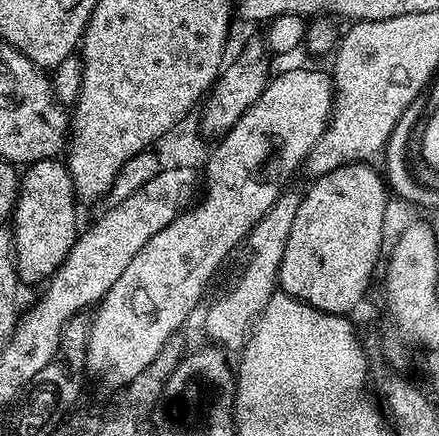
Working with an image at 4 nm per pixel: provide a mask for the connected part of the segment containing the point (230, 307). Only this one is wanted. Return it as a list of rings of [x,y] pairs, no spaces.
[[[282,192],[277,202],[255,223],[249,232],[247,246],[249,254],[245,257],[245,266],[237,273],[237,278],[218,295],[213,306],[205,313],[205,333],[214,346],[226,351],[244,350],[253,326],[267,307],[278,288],[277,269],[283,259],[283,247],[287,247],[287,235],[291,235],[291,223],[295,223],[295,211],[299,211],[302,194]]]

